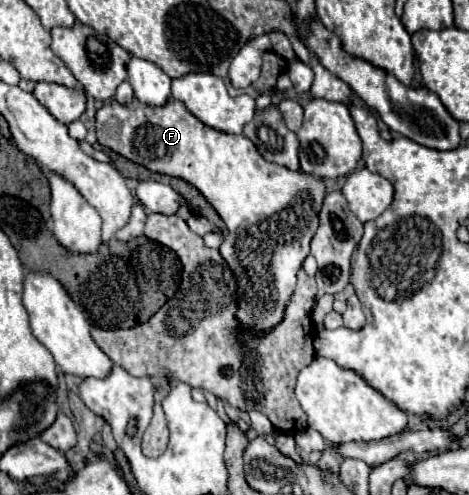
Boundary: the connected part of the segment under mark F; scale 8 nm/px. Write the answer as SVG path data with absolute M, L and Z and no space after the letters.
M133 98L129 104L119 104L117 100L105 102L97 110L95 132L101 146L111 148L113 152L145 166L147 170L187 180L211 202L229 230L219 252L233 268L233 274L239 282L241 300L237 318L245 328L257 332L263 332L265 328L277 324L277 320L281 320L283 316L285 300L289 300L289 292L293 292L295 288L295 274L309 254L311 240L319 226L319 212L325 200L323 178L267 162L247 136L227 134L203 124L187 110L183 102L175 98L169 98L163 106L149 106L137 98Z

